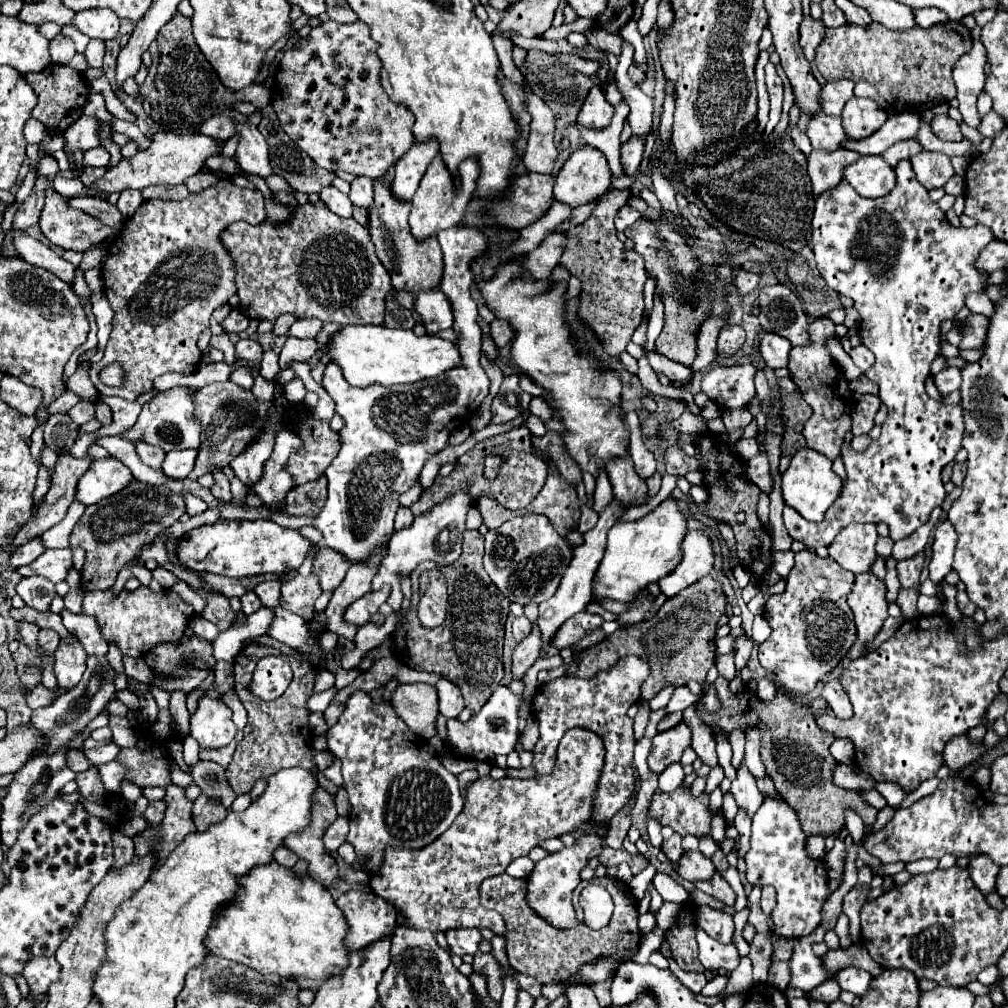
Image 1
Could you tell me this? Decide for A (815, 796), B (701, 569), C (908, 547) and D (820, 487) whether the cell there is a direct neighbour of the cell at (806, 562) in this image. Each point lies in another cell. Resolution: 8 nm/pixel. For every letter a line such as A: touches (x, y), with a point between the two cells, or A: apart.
A: touches (789, 694)
B: apart
C: apart
D: apart

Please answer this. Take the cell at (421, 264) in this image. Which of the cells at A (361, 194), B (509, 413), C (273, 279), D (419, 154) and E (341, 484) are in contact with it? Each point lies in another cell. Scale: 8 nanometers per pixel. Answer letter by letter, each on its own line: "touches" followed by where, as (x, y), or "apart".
A: touches (373, 197)
B: apart
C: touches (380, 259)
D: touches (394, 196)
E: touches (442, 260)

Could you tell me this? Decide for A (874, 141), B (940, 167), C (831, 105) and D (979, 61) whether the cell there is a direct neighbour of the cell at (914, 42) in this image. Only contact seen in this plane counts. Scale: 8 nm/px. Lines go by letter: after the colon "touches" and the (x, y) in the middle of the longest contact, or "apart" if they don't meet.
A: touches (910, 112)
B: apart
C: touches (842, 78)
D: touches (954, 65)

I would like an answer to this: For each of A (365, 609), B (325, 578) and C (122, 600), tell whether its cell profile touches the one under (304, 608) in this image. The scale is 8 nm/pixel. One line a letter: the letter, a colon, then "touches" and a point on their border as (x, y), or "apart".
A: apart
B: touches (318, 582)
C: apart

